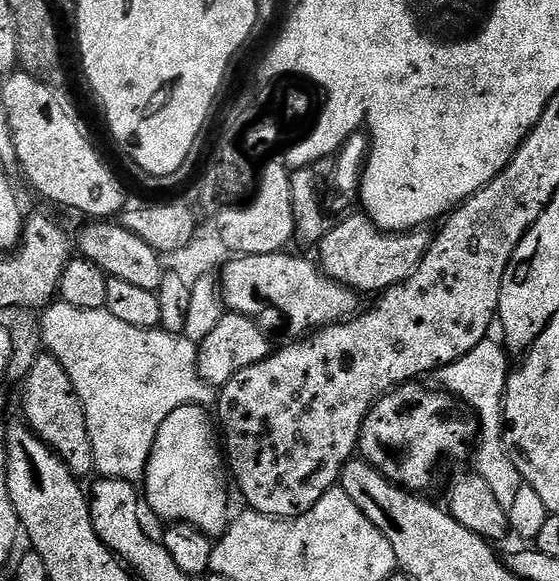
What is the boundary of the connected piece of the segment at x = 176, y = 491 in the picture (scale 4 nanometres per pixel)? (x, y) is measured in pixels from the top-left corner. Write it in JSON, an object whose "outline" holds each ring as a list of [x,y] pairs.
{"outline":[[[204,406],[175,409],[160,425],[155,437],[143,480],[144,502],[149,502],[150,509],[164,521],[190,523],[205,535],[220,537],[231,522],[225,479],[227,483],[223,447],[210,412]]]}

